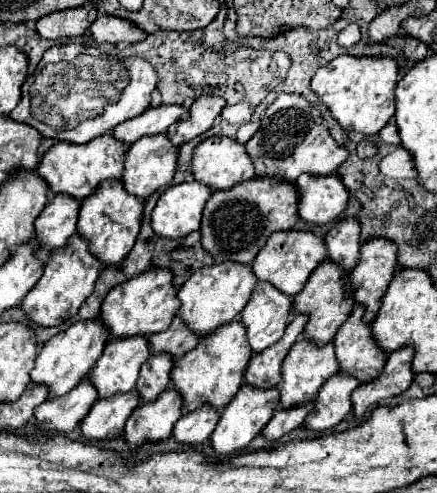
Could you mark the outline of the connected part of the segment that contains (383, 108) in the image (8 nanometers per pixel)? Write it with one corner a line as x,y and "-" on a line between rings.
338,55
332,65
316,71
312,89
330,107
332,117
344,127
364,135
378,133
394,115
394,89
398,81
398,61
394,57
352,57

